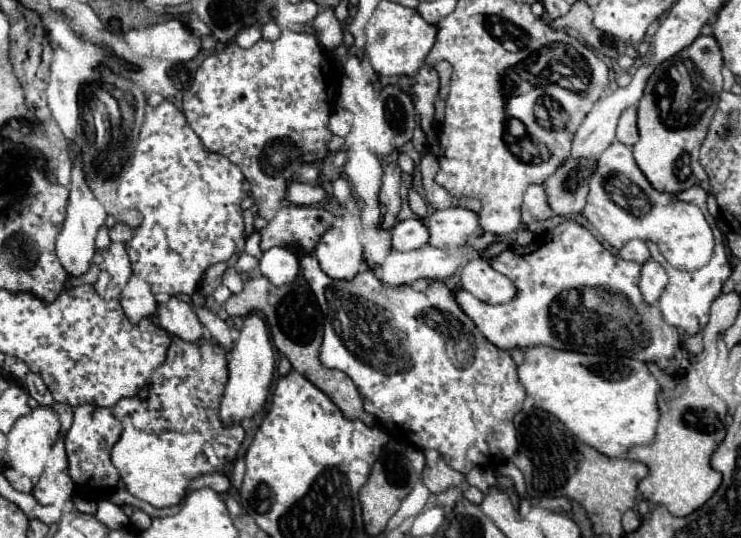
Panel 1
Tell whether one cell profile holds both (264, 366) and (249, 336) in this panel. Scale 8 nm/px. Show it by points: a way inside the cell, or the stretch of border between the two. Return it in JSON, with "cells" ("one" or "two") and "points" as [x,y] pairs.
{"cells":"one","points":[[265,365],[255,349]]}

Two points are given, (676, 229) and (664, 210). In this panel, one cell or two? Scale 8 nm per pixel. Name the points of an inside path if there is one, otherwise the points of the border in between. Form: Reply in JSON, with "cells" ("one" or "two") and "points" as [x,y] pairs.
{"cells":"one","points":[[681,228]]}

